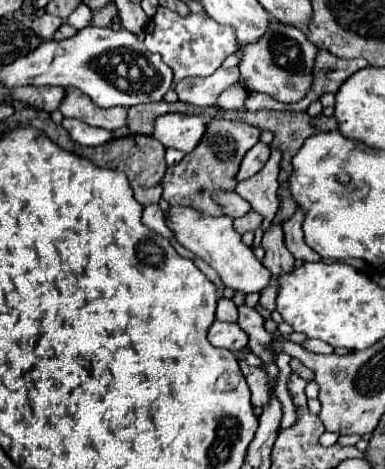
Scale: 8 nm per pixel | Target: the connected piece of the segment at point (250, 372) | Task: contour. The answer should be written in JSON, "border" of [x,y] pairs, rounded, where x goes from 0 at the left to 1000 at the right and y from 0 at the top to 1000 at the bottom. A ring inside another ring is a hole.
{"border":[[[623,772],[623,785],[629,785],[629,797],[649,823],[649,836],[655,836],[655,861],[686,866],[696,857],[696,802],[691,802],[691,793],[675,785],[644,780],[634,772]]]}

